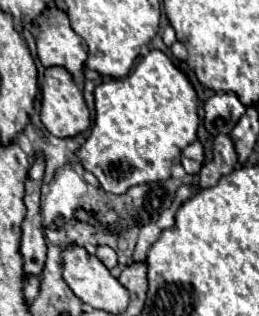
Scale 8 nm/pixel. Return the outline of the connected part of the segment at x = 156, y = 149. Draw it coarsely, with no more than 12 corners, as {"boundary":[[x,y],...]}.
{"boundary":[[159,50],[99,84],[77,158],[109,194],[167,180],[197,94]]}

